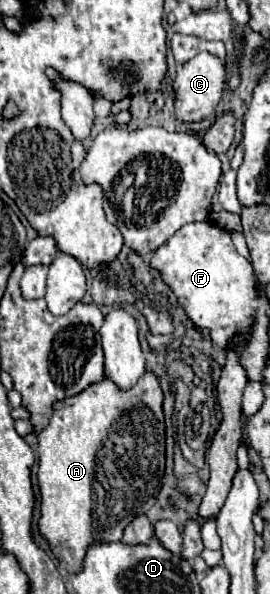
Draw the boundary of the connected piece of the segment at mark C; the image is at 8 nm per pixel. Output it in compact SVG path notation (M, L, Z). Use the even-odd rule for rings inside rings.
M200 52L198 56L194 56L186 64L182 64L182 68L178 70L176 80L174 80L178 118L192 122L192 120L202 120L202 118L214 114L214 110L222 98L222 92L224 92L226 74L228 72L226 72L224 62L210 52Z

